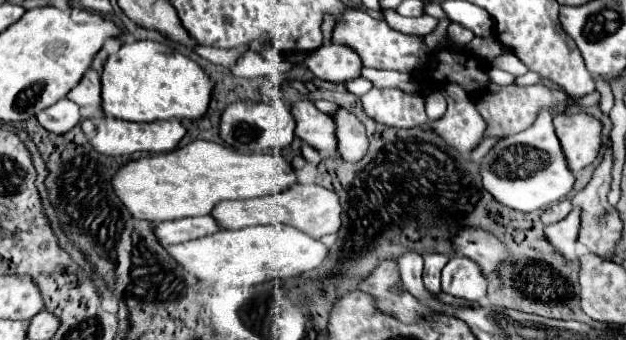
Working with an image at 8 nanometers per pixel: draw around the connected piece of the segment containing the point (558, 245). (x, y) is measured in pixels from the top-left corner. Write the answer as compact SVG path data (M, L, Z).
M573 207L573 211L559 223L547 225L543 229L545 239L555 247L555 251L565 259L565 261L575 261L575 243L579 235L579 207Z

